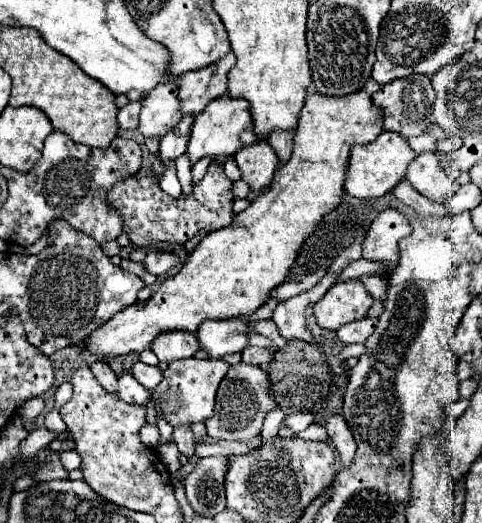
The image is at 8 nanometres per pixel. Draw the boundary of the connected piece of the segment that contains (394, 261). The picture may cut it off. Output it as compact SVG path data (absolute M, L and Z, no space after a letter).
M386 208L370 224L362 256L368 260L382 260L394 270L398 266L398 242L410 232L410 220L400 210Z

